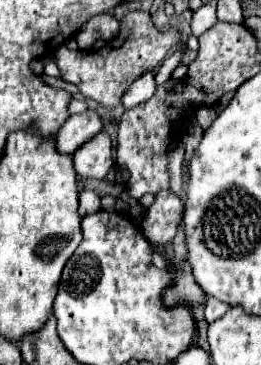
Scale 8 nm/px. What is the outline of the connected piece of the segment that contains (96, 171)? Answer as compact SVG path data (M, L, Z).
M99 132L73 154L75 170L83 178L105 178L113 166L113 144L109 134Z

